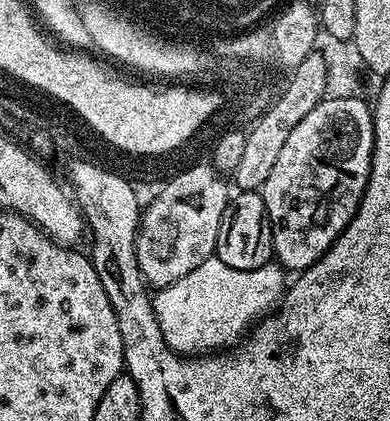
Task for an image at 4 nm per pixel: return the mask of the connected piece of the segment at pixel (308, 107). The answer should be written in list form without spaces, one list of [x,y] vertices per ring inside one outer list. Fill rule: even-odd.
[[[315,50],[307,58],[303,58],[303,62],[299,62],[299,66],[292,69],[288,76],[285,89],[280,89],[270,108],[245,133],[244,153],[239,165],[231,173],[232,183],[237,183],[236,187],[240,191],[255,192],[265,185],[279,153],[283,151],[283,145],[287,143],[287,137],[291,135],[291,130],[295,130],[295,126],[299,126],[299,122],[303,122],[303,118],[307,118],[307,114],[311,114],[311,110],[315,110],[315,106],[326,99],[327,63],[320,51]]]

